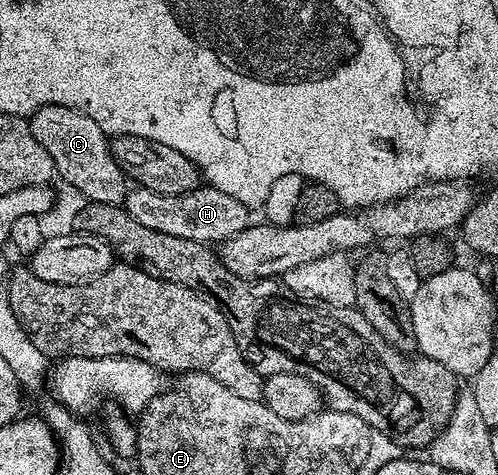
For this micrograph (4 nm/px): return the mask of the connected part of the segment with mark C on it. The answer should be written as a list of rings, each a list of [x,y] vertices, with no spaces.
[[[47,104],[32,113],[28,125],[34,138],[42,142],[46,154],[50,154],[55,175],[60,176],[61,181],[78,187],[89,201],[123,205],[124,198],[130,191],[130,184],[114,158],[108,133],[102,130],[102,126],[98,126],[98,122],[94,122],[94,118],[82,114],[76,108],[67,108],[61,104]]]

